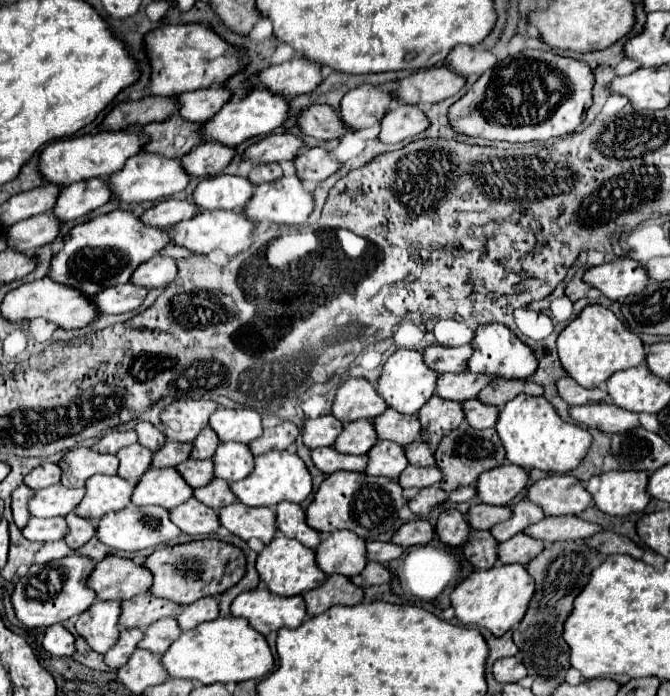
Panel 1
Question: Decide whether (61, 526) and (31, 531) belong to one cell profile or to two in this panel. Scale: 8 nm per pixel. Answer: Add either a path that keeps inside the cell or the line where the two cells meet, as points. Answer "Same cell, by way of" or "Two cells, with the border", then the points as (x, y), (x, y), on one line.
Same cell, by way of (58, 531)

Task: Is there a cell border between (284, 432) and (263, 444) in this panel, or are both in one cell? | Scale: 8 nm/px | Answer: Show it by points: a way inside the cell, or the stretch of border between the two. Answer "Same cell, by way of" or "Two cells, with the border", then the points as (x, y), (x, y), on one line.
Same cell, by way of (275, 439)

